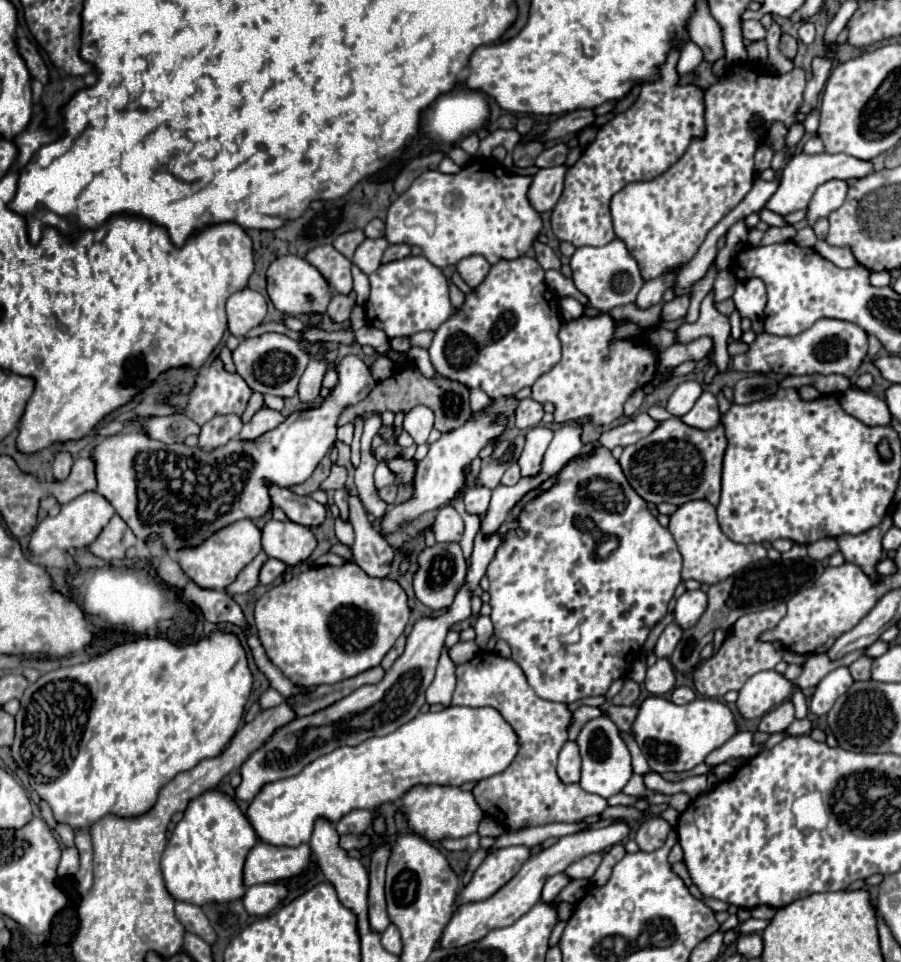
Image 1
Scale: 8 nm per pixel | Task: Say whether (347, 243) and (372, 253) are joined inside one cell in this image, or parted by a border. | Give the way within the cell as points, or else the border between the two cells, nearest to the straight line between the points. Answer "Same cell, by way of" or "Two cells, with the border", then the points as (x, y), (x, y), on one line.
Two cells, with the border (351, 259), (353, 258), (356, 248), (358, 248), (358, 246), (360, 246), (360, 244), (366, 238)

